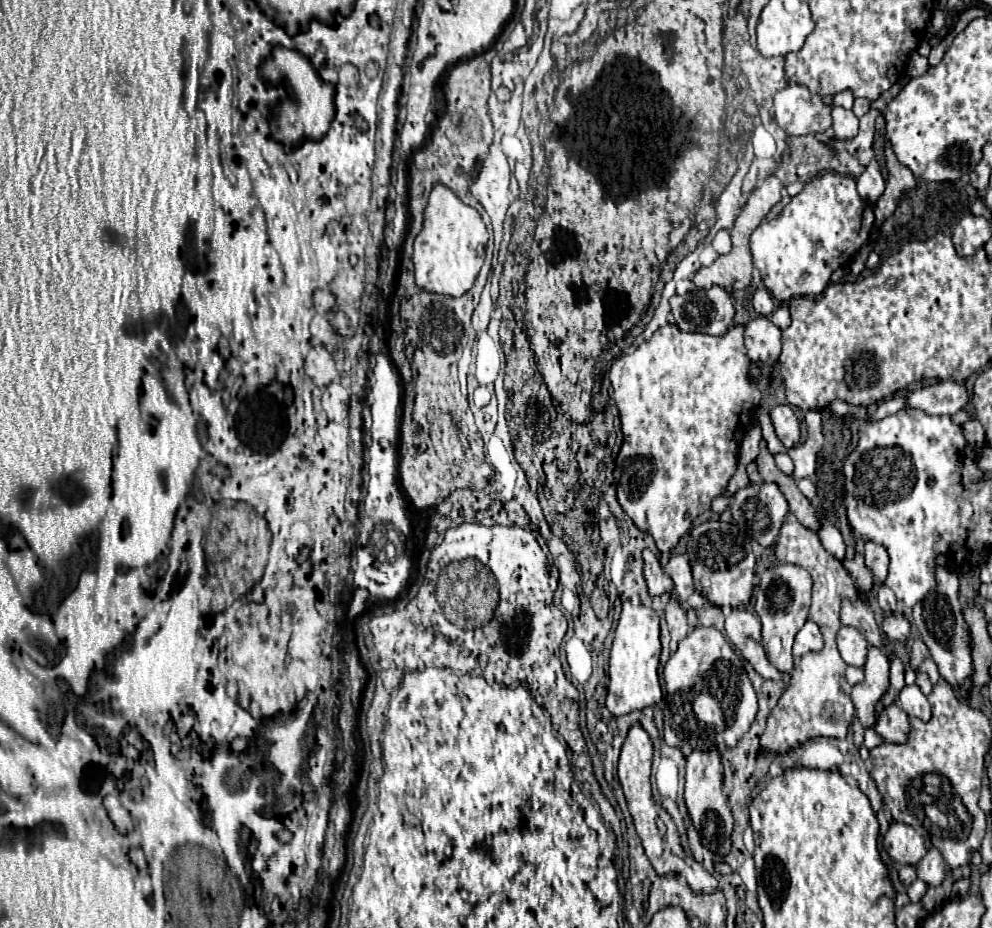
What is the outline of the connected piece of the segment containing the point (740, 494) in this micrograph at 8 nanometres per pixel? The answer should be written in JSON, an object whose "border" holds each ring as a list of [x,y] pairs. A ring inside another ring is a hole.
{"border":[[[751,483],[745,489],[739,489],[733,495],[733,505],[729,505],[729,509],[731,509],[737,525],[751,539],[755,539],[761,547],[771,547],[775,543],[779,529],[781,529],[781,523],[783,523],[783,517],[789,511],[785,497],[779,491],[779,487],[775,487],[775,483]]]}

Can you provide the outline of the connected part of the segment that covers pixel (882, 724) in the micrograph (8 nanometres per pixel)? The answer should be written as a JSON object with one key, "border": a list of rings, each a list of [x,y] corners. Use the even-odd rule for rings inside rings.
{"border":[[[893,703],[877,715],[873,729],[889,743],[903,743],[903,739],[907,739],[907,731],[909,731],[909,717],[901,707],[897,707]]]}

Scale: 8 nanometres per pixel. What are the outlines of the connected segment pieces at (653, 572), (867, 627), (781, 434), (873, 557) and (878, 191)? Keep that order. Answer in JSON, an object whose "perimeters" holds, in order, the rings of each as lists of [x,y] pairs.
{"perimeters":[[[[645,549],[643,551],[643,559],[645,559],[643,573],[645,573],[649,595],[651,597],[659,597],[663,593],[671,593],[673,591],[673,583],[671,583],[671,579],[667,579],[667,575],[663,575],[659,557],[651,549]]],[[[843,599],[843,603],[841,603],[841,623],[855,627],[867,639],[869,645],[875,645],[875,647],[885,645],[885,639],[881,637],[879,627],[875,623],[873,611],[861,599],[855,599],[855,601]]],[[[781,405],[781,407],[773,407],[769,411],[771,423],[775,427],[777,437],[783,441],[783,445],[789,449],[795,445],[795,441],[799,439],[799,421],[795,417],[795,413],[791,411],[791,407]]],[[[873,541],[865,543],[865,565],[873,573],[873,577],[883,583],[887,577],[887,567],[889,567],[889,555],[883,545],[877,545]]],[[[871,159],[871,163],[865,167],[865,171],[857,177],[857,191],[869,203],[875,203],[883,195],[885,181],[883,181],[877,159]]]]}

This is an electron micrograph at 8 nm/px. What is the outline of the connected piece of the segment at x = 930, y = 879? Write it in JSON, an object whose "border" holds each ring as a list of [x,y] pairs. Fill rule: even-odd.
{"border":[[[931,847],[927,855],[915,865],[915,869],[917,869],[917,877],[927,885],[941,885],[947,871],[947,863],[943,861],[943,855],[939,853],[939,849]]]}

